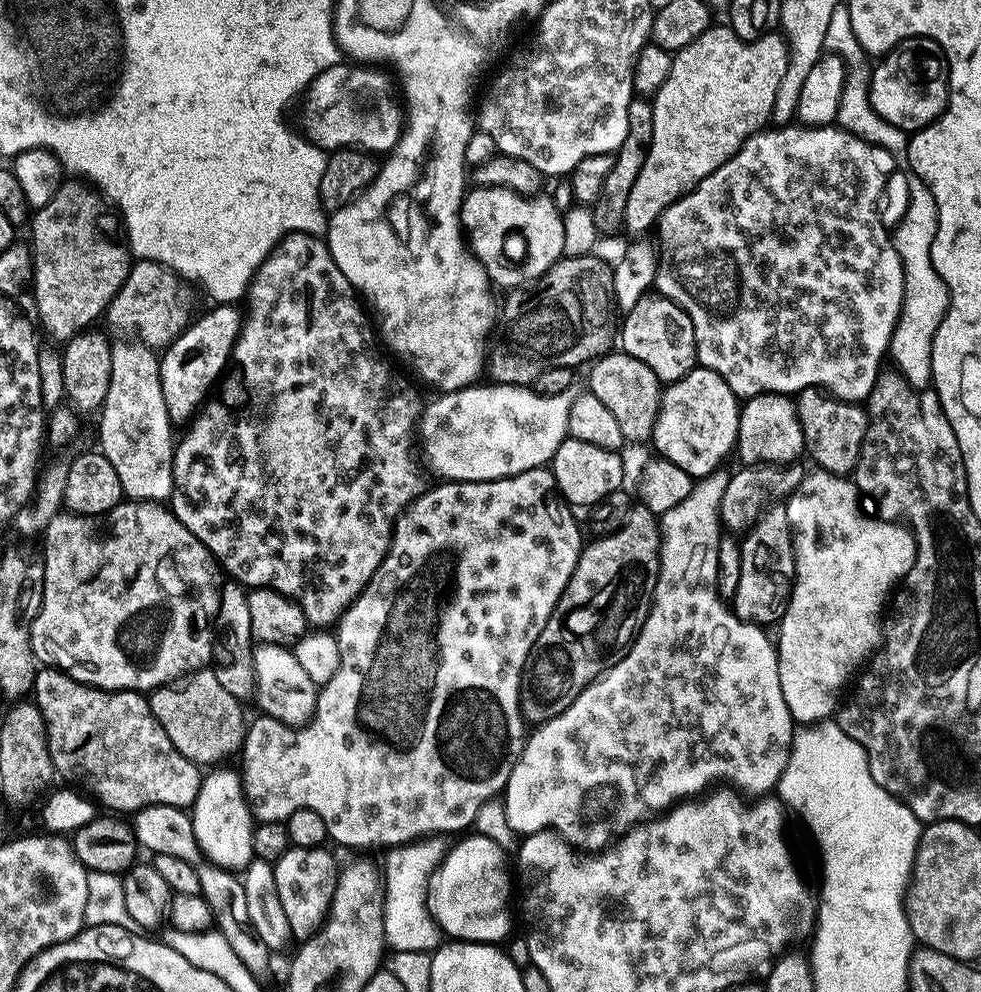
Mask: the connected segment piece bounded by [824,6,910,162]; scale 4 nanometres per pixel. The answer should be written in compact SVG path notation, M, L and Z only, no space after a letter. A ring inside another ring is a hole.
M837 6L834 14L830 14L830 27L826 29L824 46L829 53L841 56L844 64L848 67L848 81L844 84L835 123L846 131L853 132L858 138L862 138L877 149L883 150L885 153L887 153L886 151L892 152L894 159L900 160L900 162L907 161L909 133L890 126L870 106L868 81L872 78L872 68L870 63L868 64L867 54L869 55L869 53L866 51L865 45L858 42L858 38L854 34L854 26L850 26L850 14L847 7Z

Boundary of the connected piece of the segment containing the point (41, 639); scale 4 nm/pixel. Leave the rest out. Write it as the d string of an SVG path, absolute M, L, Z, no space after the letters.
M121 502L107 513L107 520L108 524L103 524L105 521L95 516L77 516L74 512L64 510L47 521L48 529L44 532L44 597L40 600L36 617L30 621L32 650L41 665L55 666L90 688L102 688L105 692L131 690L148 694L152 689L171 684L173 680L195 672L209 663L212 640L214 644L214 628L210 623L207 600L212 592L214 557L197 536L190 534L190 530L186 530L186 526L178 522L172 511L159 503Z

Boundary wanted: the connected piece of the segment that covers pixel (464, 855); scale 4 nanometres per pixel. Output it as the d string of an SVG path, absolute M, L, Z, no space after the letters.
M468 835L460 838L465 840L458 841L453 848L449 847L445 851L444 859L428 879L428 913L445 937L503 941L509 935L508 927L512 924L508 917L512 884L514 888L513 877L512 880L508 877L510 860L504 857L507 856L505 849L489 836Z

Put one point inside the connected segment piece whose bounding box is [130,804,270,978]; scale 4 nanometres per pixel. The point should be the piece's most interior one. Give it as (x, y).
(163, 829)

